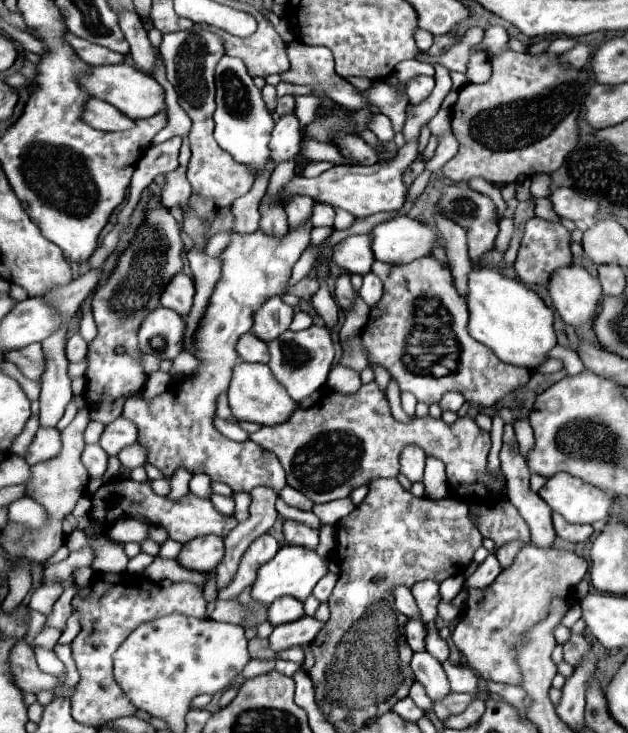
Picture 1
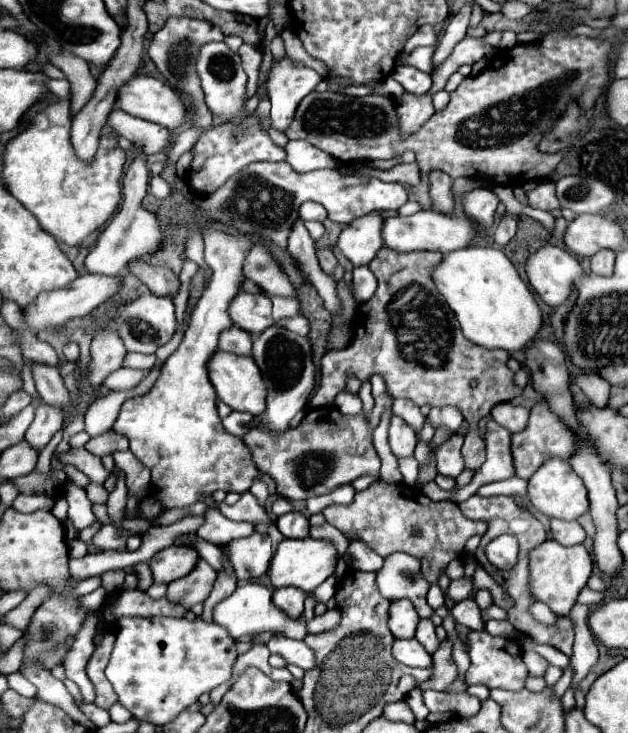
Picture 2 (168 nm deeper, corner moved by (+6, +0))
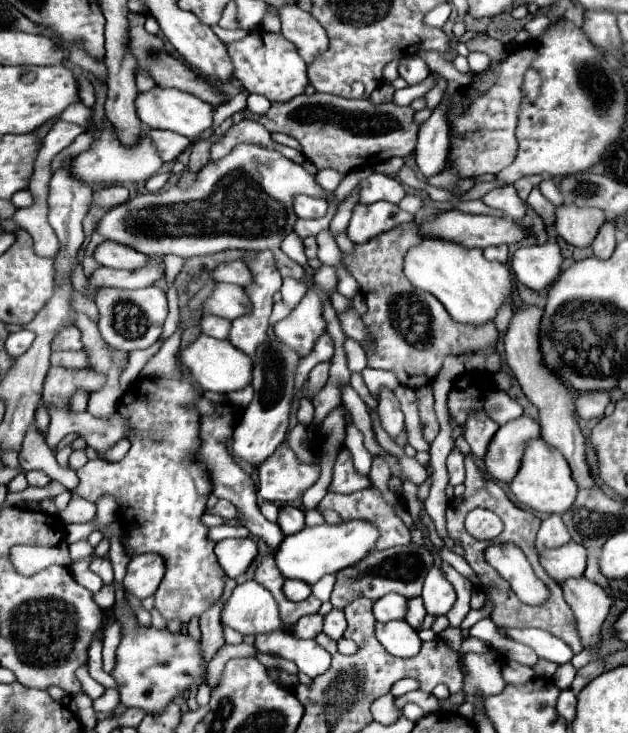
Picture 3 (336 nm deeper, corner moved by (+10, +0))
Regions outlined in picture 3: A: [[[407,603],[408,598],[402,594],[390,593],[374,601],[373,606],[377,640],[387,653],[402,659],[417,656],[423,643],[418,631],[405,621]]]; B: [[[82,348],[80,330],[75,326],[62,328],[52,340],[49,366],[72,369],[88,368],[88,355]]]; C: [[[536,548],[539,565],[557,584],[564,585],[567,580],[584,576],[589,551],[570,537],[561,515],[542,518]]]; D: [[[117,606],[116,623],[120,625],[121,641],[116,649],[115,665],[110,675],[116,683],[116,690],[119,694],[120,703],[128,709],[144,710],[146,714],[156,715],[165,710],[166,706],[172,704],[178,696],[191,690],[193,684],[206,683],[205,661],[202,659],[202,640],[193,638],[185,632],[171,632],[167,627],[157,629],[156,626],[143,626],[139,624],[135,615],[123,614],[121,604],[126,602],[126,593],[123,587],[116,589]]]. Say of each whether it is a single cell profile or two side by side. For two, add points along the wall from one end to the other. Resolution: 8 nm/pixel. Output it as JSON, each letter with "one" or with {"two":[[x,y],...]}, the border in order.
{"A":{"two":[[404,621],[397,619],[377,622]]},"B":{"two":[[81,349],[66,350],[52,351]]},"C":{"two":[[571,538],[564,544],[538,552]]},"D":"one"}

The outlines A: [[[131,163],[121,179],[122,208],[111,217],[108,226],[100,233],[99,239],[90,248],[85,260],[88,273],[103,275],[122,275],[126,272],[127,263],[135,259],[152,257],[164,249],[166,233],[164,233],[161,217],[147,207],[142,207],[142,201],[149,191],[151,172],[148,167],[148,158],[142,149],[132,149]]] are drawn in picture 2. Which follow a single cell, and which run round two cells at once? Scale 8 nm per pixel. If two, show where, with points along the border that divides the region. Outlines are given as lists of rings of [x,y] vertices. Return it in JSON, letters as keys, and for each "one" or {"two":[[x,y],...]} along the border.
{"A":"one"}

